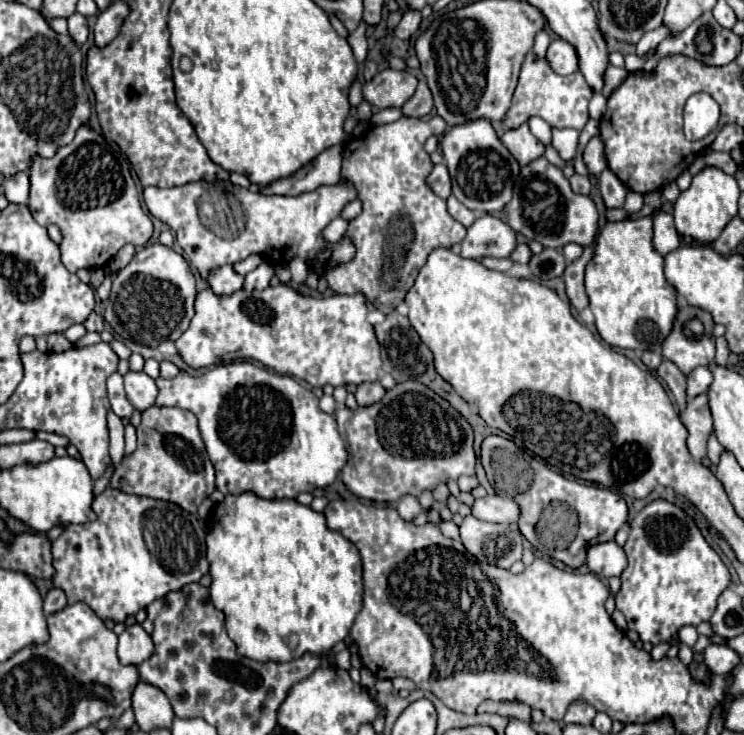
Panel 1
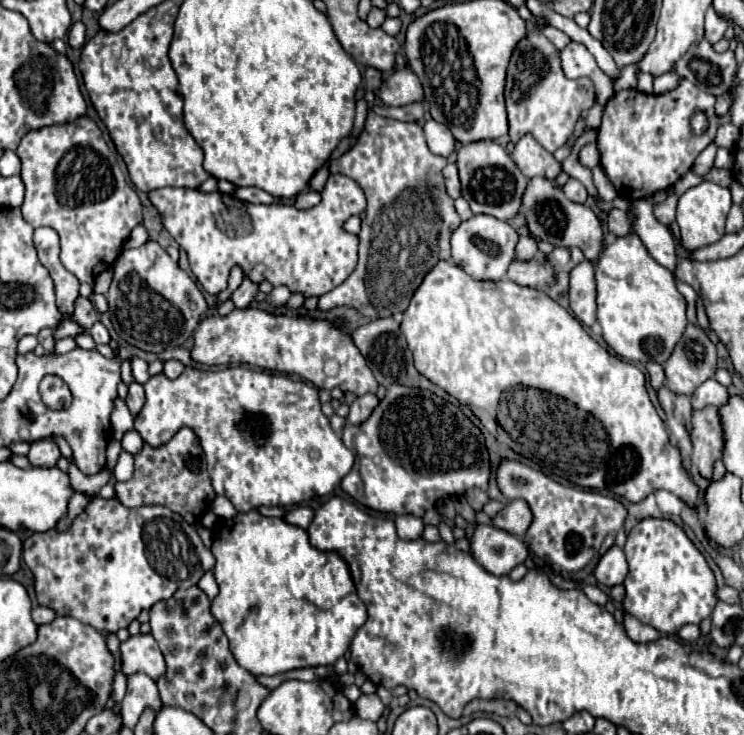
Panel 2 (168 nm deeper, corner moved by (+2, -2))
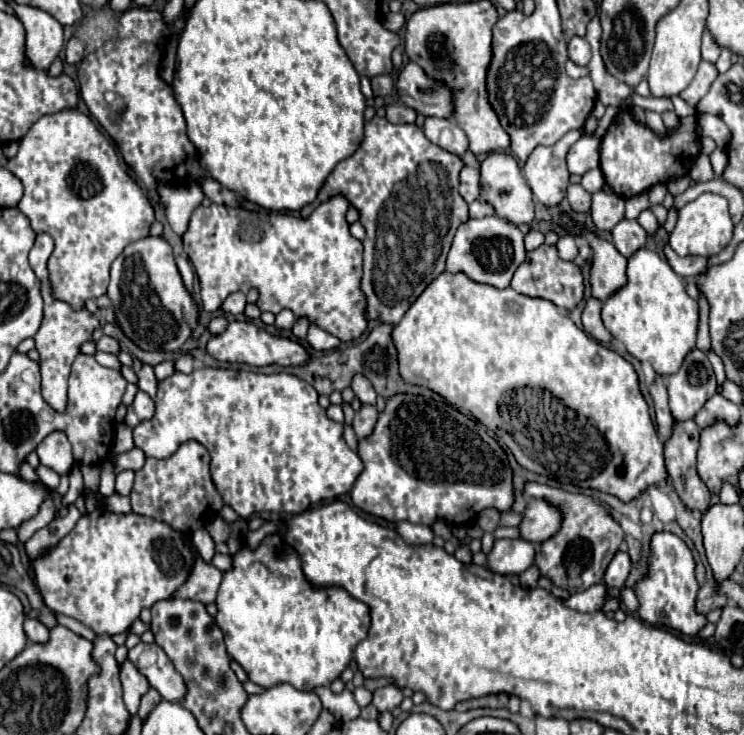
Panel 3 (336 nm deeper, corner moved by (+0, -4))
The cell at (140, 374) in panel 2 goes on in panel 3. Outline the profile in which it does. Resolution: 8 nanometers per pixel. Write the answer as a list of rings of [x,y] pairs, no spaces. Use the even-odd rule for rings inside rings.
[[[143,365],[141,371],[137,373],[137,377],[139,377],[139,383],[137,383],[139,389],[153,397],[155,391],[157,391],[157,377],[155,377],[155,373],[153,373],[153,367],[151,367],[151,365]]]

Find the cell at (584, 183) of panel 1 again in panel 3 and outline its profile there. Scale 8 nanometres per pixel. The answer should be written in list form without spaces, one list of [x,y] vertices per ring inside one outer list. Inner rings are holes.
[[[569,185],[567,199],[575,213],[585,213],[591,207],[591,193],[587,193],[581,185]]]

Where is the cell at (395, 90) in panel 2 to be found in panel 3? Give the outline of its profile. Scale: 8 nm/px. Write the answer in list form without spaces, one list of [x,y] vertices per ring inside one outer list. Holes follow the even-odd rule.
[[[407,63],[397,79],[399,101],[417,113],[429,117],[451,115],[451,91],[443,83],[435,83],[417,63]]]

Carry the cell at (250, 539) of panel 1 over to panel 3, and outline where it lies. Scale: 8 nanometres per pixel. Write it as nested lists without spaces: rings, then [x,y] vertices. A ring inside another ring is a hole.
[[[277,533],[267,535],[257,549],[241,545],[241,549],[235,555],[231,555],[231,559],[233,567],[223,573],[217,593],[215,623],[227,633],[225,635],[227,653],[245,669],[249,681],[261,687],[291,683],[297,689],[311,691],[317,685],[329,685],[333,679],[337,679],[341,671],[349,665],[355,645],[367,637],[371,625],[369,607],[353,599],[341,587],[333,585],[317,589],[315,585],[305,581],[299,553],[293,547],[287,547]]]

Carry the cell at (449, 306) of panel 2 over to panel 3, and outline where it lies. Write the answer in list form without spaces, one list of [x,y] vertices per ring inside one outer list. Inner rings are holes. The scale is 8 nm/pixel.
[[[445,271],[435,281],[431,281],[427,285],[427,289],[417,297],[417,301],[403,315],[399,325],[395,325],[393,341],[395,341],[395,347],[399,351],[399,371],[401,371],[401,377],[407,383],[425,385],[427,389],[443,395],[457,409],[467,409],[487,429],[497,433],[501,443],[505,443],[511,449],[513,457],[517,459],[517,463],[521,467],[525,467],[529,471],[535,471],[539,475],[547,475],[551,479],[557,479],[563,485],[571,483],[571,485],[577,485],[581,489],[597,489],[597,491],[603,491],[603,493],[611,493],[611,495],[619,497],[625,503],[639,497],[647,487],[659,485],[661,481],[669,481],[667,479],[665,459],[663,459],[663,441],[659,439],[659,433],[657,433],[657,429],[655,429],[655,425],[651,421],[649,405],[641,395],[637,371],[621,355],[617,355],[615,351],[603,347],[601,343],[591,339],[585,331],[581,331],[551,301],[521,295],[521,293],[513,291],[511,287],[495,289],[495,287],[489,287],[489,285],[475,283],[473,279],[467,279],[467,275],[463,275],[463,273],[451,275],[451,273]]]

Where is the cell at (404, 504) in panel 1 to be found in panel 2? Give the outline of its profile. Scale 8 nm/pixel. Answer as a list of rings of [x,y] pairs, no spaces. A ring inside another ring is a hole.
[[[413,515],[395,517],[395,525],[397,525],[397,535],[405,541],[419,539],[423,535],[423,527],[425,527],[425,523],[419,517],[413,517]]]

